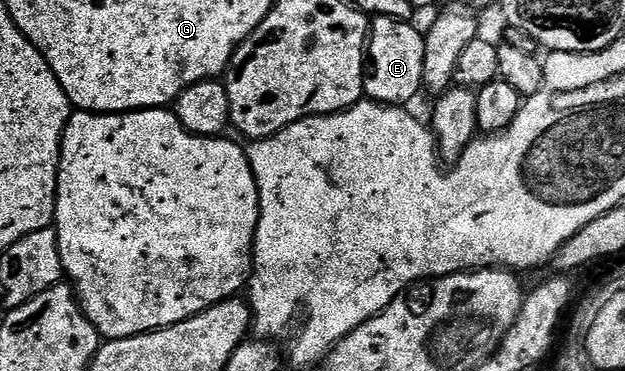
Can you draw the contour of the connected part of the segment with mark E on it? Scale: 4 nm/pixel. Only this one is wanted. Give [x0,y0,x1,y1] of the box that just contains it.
[362,16,425,106]

